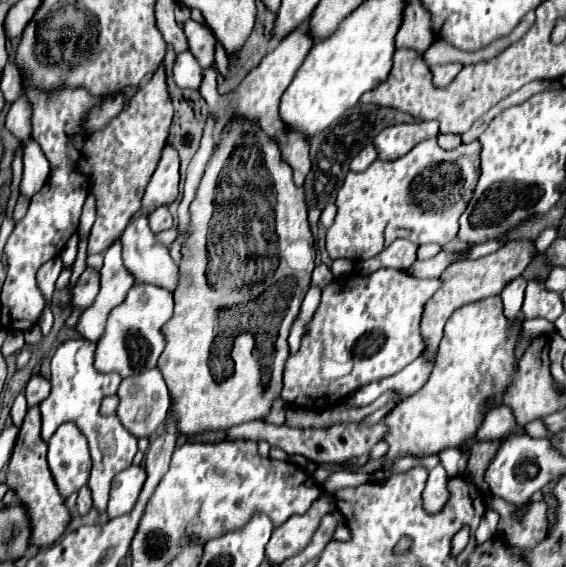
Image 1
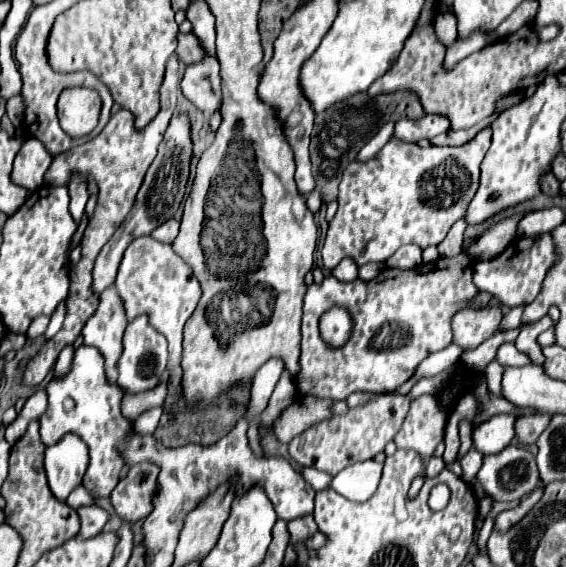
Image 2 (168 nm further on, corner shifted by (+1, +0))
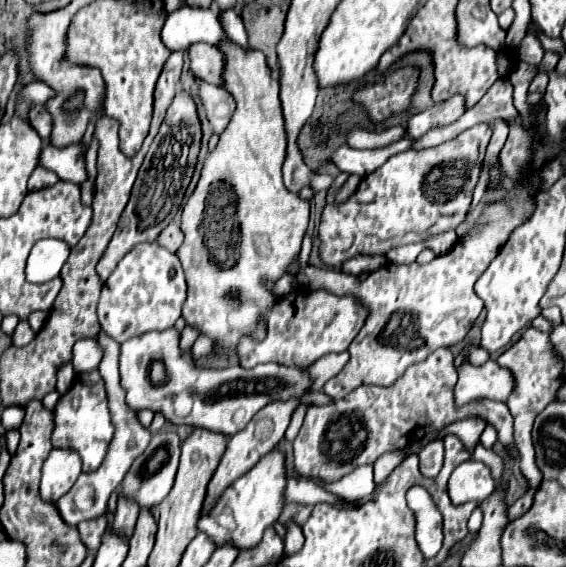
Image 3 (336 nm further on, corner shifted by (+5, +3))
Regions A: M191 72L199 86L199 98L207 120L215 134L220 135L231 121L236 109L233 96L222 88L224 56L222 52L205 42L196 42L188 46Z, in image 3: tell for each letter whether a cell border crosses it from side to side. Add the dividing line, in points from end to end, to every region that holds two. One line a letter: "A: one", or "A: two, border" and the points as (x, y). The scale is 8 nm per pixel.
A: two, border (196, 77), (200, 76), (206, 81), (221, 86)

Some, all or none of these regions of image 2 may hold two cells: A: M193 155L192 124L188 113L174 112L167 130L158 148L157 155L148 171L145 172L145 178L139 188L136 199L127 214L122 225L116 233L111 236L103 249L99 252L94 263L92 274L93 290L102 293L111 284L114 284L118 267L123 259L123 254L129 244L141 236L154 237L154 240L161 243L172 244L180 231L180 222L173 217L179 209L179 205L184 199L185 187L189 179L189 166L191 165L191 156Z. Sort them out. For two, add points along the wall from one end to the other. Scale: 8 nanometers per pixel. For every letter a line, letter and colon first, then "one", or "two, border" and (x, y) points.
A: two, border (173, 218), (166, 219), (150, 236)

